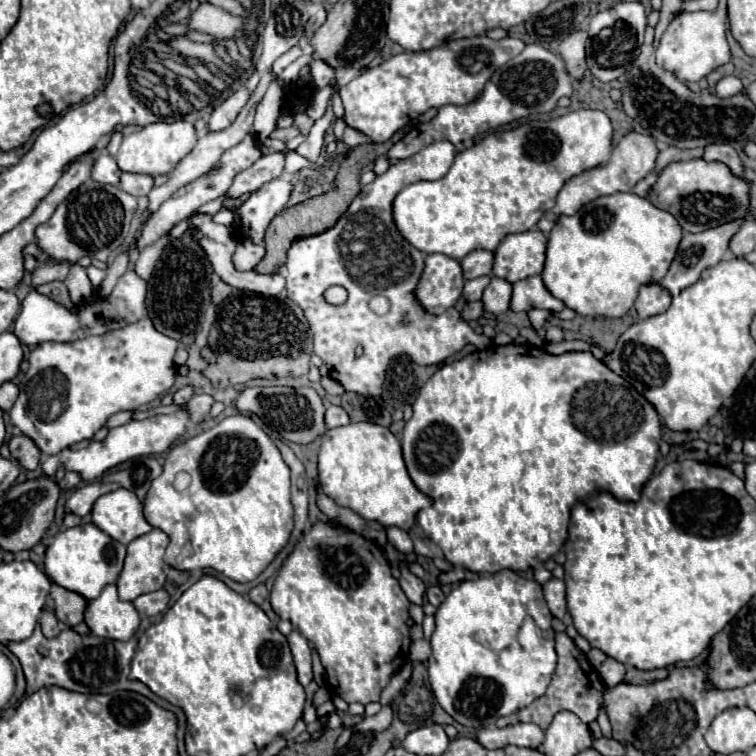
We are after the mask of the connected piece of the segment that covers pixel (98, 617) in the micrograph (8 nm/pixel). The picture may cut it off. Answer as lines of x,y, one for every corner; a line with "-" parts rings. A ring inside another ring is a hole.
107,585
101,595
89,601
85,611
85,623
97,637
129,641
139,627
139,613
133,603
117,597
117,587

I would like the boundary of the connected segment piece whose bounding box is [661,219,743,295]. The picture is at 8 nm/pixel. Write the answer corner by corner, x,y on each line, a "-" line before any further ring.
737,219
737,221
725,223
723,227
707,229
707,231
697,233
697,235
685,233
683,239
681,239
681,245
679,245
677,257
673,259
673,263
671,263
669,271
667,271
667,275
661,279
661,285
663,285
665,289
669,289
673,295
677,295
677,293
683,291
685,287
693,285
693,283
699,279
699,275
701,275
703,269
707,269
707,267
711,267
711,265
717,265
717,263
723,259
725,251
729,249
729,241
731,241
731,237
735,235
735,231
739,231
741,223
743,223
743,219

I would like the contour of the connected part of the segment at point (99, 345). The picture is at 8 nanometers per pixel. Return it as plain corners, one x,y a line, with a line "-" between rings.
149,317
129,323
121,329
109,331
99,337
87,337
71,343
41,343
29,355
29,371
19,381
19,397
9,411
11,423
31,437
43,453
55,455
73,443
93,439
93,435
105,425
107,417
119,411
133,411
139,405
151,403
155,397
171,389
177,369
175,351
177,341
159,333

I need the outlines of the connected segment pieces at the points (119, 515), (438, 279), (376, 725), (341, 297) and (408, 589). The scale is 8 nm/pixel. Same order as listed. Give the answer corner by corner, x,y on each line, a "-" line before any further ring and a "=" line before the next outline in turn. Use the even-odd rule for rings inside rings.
127,489
101,495
95,501
91,519
101,531
123,545
129,545
133,539
153,529
143,517
143,503
=
427,255
425,271
417,287
417,299
431,313
443,313
455,307
463,291
463,271
457,259
449,255
=
383,707
381,713
373,715
373,717
363,717
357,725
353,725
353,731
369,731
369,729
375,729
375,731
383,731
387,729
393,720
393,713
391,713
391,707
=
329,287
327,291
325,291
325,299
329,301
329,303
333,303
333,305
341,305
341,303
345,303
345,299
347,299
347,291
343,289
343,287
=
405,565
401,567
401,579
399,579
399,583
401,583
401,589
403,589
403,593
407,595
407,599
409,599
411,603
423,605
425,585
423,585
421,579
417,579
415,575
411,575
411,571
409,571

